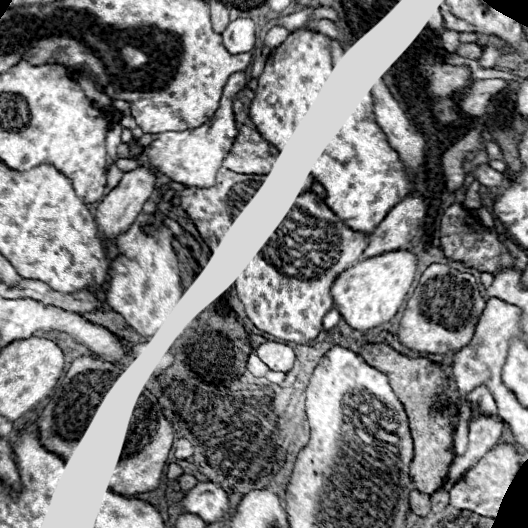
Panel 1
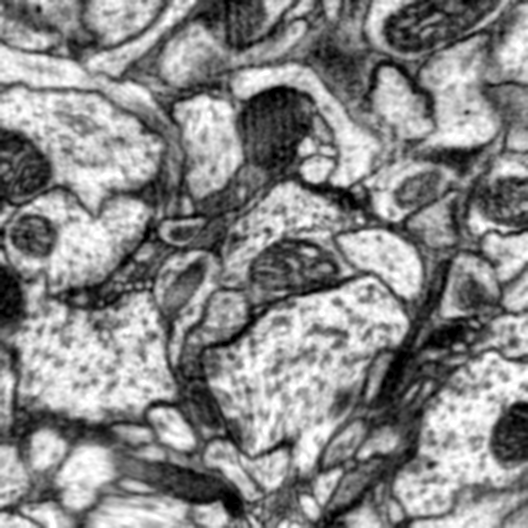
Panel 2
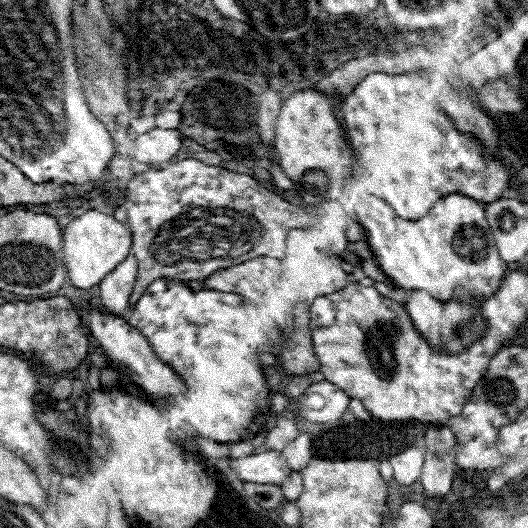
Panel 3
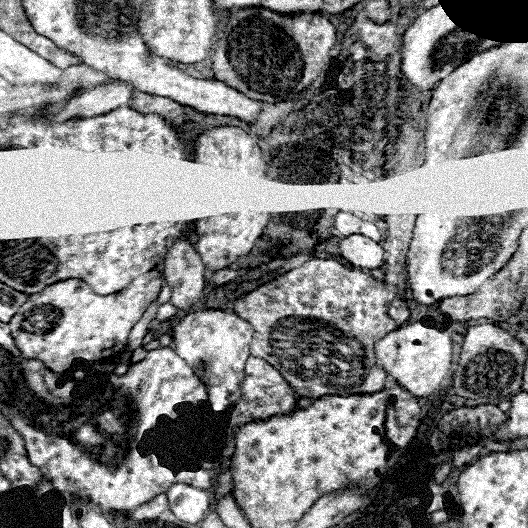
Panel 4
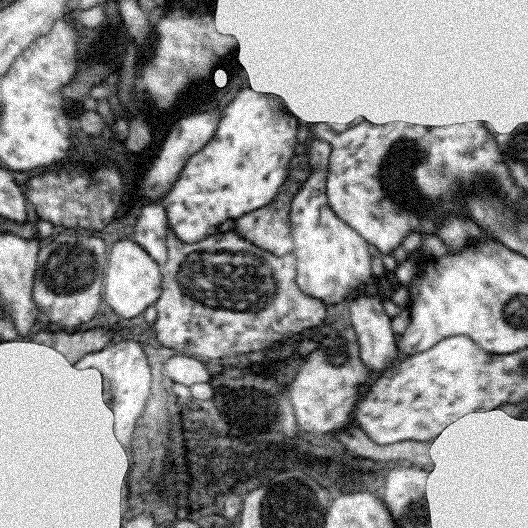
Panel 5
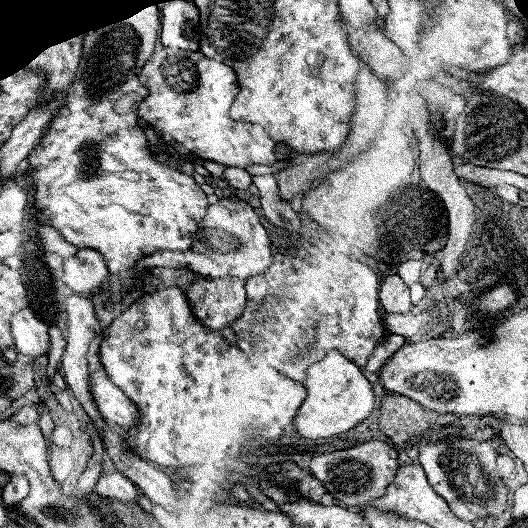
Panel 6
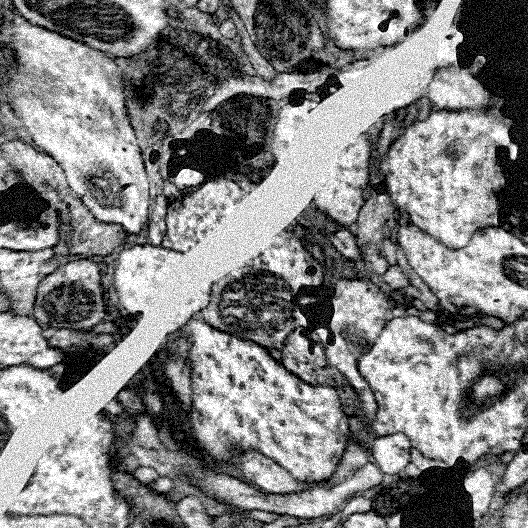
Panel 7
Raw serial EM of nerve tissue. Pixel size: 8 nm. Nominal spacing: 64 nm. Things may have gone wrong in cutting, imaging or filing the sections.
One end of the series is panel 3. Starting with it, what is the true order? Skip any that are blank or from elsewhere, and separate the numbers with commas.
3, 5, 1, 4, 7, 6, 2

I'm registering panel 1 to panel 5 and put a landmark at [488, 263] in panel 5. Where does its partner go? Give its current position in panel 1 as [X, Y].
[55, 86]

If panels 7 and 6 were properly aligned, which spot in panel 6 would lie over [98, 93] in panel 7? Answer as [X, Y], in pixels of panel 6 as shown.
[524, 332]

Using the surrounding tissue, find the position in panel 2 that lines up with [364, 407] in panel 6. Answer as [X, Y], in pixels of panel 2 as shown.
[409, 245]

